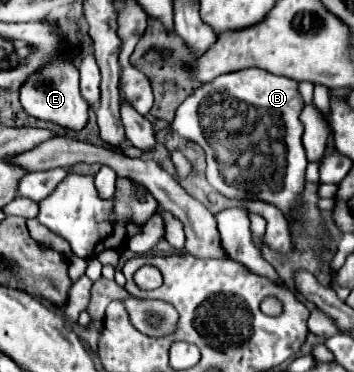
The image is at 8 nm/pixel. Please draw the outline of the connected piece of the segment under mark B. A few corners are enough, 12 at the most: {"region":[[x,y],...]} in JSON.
{"region":[[217,76],[169,130],[229,200],[301,208],[299,82]]}

